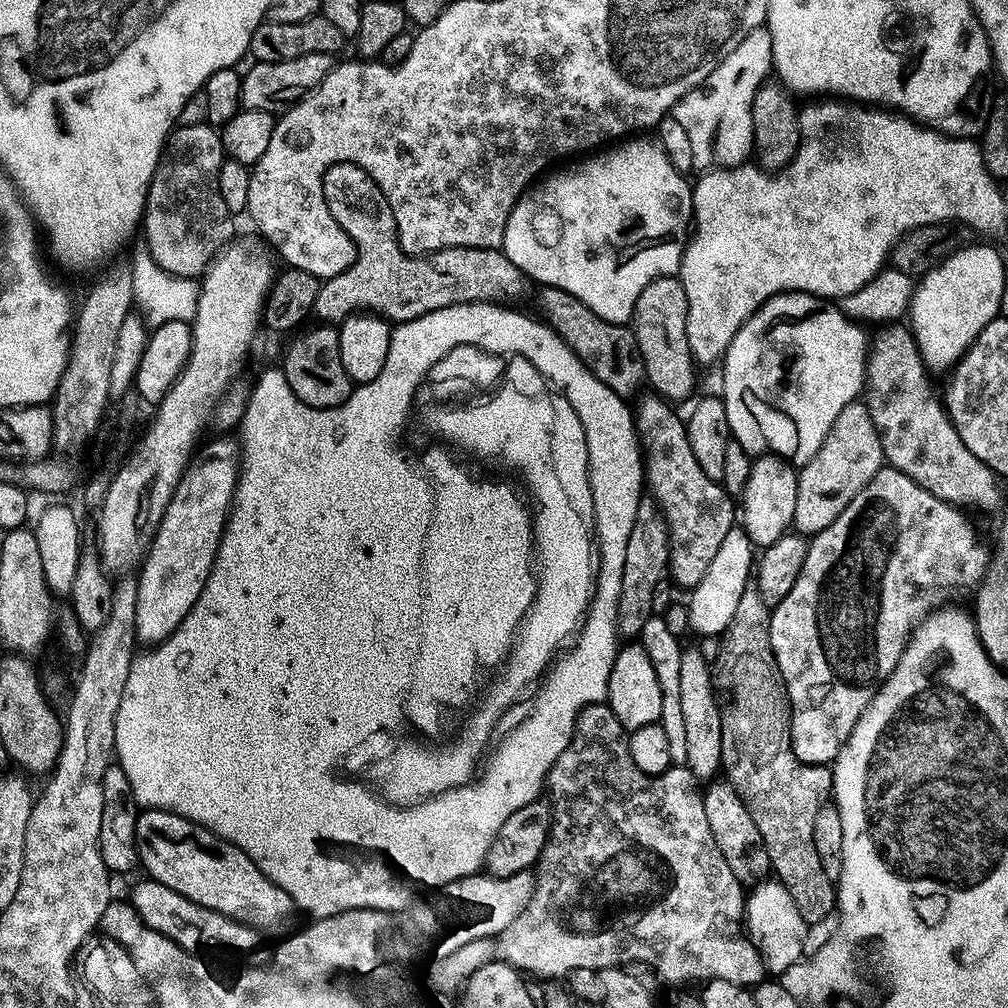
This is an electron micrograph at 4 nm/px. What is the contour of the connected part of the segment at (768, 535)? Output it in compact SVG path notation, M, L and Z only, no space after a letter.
M760 454L753 459L752 469L742 493L742 527L757 549L763 550L766 546L778 542L778 538L782 538L784 533L792 528L794 498L798 498L797 475L797 469L782 456Z

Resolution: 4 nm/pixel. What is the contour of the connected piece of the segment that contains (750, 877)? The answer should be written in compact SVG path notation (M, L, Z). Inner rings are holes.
M727 778L713 779L703 789L702 795L710 834L714 834L714 842L718 842L718 850L722 850L726 866L730 866L730 874L734 874L742 886L757 885L769 875L772 863L766 854L762 834L758 834L758 826L754 826L754 818L750 818L750 810L746 810L742 798Z

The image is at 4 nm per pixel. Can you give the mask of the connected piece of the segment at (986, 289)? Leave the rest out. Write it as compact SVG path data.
M976 243L950 253L926 275L919 277L912 289L906 316L912 319L910 331L916 337L916 345L928 370L951 369L977 334L1000 316L1002 286L1006 283L1004 260L994 249Z

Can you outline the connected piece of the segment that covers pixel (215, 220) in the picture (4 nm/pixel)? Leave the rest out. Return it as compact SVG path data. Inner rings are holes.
M207 122L200 124L184 124L173 127L160 161L148 184L148 201L144 204L142 232L144 228L144 244L149 256L162 270L175 276L196 278L208 267L212 257L220 251L229 239L228 220L230 213L226 210L226 202L222 202L222 193L218 191L218 170L222 170L226 159L224 147L220 141L219 131Z

